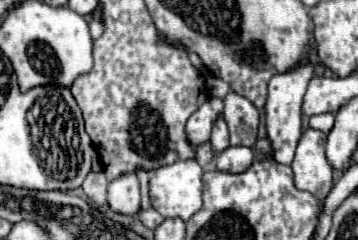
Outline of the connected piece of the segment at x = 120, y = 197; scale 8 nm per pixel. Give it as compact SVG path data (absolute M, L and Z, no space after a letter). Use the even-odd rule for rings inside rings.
M123 173L121 177L109 181L107 203L113 211L123 215L137 215L139 211L139 181L135 173Z

